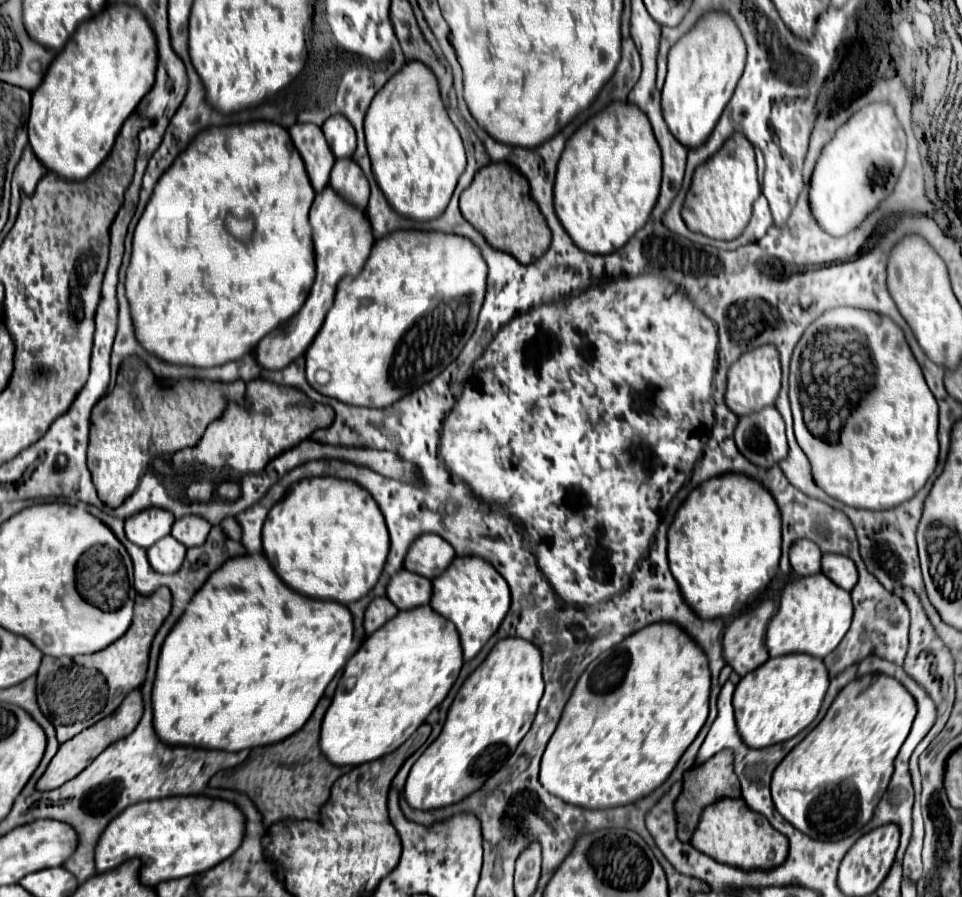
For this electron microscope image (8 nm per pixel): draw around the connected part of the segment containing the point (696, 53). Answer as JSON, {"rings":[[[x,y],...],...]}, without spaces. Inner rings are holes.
{"rings":[[[721,10],[703,14],[695,28],[683,34],[669,50],[669,70],[663,86],[661,106],[665,122],[679,142],[695,148],[709,138],[743,74],[745,58],[745,40],[735,20]]]}

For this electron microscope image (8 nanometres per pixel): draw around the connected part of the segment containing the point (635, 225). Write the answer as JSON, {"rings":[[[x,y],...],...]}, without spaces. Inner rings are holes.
{"rings":[[[611,102],[599,114],[581,124],[567,140],[557,166],[555,212],[575,244],[589,254],[611,254],[645,226],[657,202],[661,184],[661,148],[643,110],[631,102]]]}

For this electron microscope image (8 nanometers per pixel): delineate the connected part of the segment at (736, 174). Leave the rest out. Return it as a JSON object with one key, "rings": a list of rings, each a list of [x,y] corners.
{"rings":[[[735,132],[727,142],[715,152],[705,164],[697,166],[693,174],[691,188],[685,198],[685,208],[693,216],[685,216],[685,224],[689,230],[701,232],[709,238],[717,240],[733,240],[741,236],[745,230],[753,202],[759,198],[761,186],[757,180],[757,166],[755,166],[755,150],[745,134]]]}

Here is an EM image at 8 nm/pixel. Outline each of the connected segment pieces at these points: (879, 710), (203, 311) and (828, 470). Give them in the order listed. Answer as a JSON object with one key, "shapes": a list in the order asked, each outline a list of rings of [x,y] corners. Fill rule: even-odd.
{"shapes":[[[[865,674],[849,682],[835,696],[825,718],[775,768],[771,796],[777,812],[797,830],[815,840],[841,840],[855,834],[873,816],[883,790],[891,780],[895,754],[909,734],[915,714],[915,698],[887,674]]],[[[249,122],[239,126],[211,126],[201,130],[191,140],[191,144],[179,154],[179,158],[175,158],[169,170],[159,178],[133,234],[133,254],[131,254],[131,264],[127,268],[125,286],[127,286],[127,298],[131,304],[131,316],[135,322],[135,334],[139,342],[143,342],[143,346],[147,346],[147,350],[151,350],[153,354],[159,354],[159,358],[163,358],[165,362],[211,368],[243,358],[249,350],[253,350],[259,344],[263,334],[269,334],[271,330],[275,330],[275,326],[287,322],[293,314],[297,314],[315,278],[315,250],[313,250],[313,238],[309,226],[309,208],[313,198],[315,198],[315,190],[311,186],[311,180],[307,178],[303,160],[299,158],[299,152],[295,150],[289,132],[283,126],[275,122]],[[227,214],[233,214],[239,220],[253,218],[253,232],[247,240],[235,238],[225,228]]],[[[839,306],[823,312],[801,336],[801,340],[795,346],[793,358],[791,358],[791,376],[789,376],[789,400],[791,400],[791,410],[793,410],[793,420],[795,420],[795,438],[801,446],[801,450],[807,454],[811,466],[813,466],[813,478],[819,488],[823,488],[829,496],[835,500],[853,506],[853,508],[865,508],[865,510],[889,510],[899,506],[901,502],[907,502],[907,498],[915,496],[919,488],[927,482],[927,478],[933,474],[937,466],[937,456],[939,456],[939,442],[937,442],[937,400],[931,394],[921,366],[917,364],[901,328],[887,316],[877,314],[873,310],[863,310],[863,308],[851,308],[851,306]],[[841,330],[855,330],[855,336],[845,334],[841,336]]]]}

